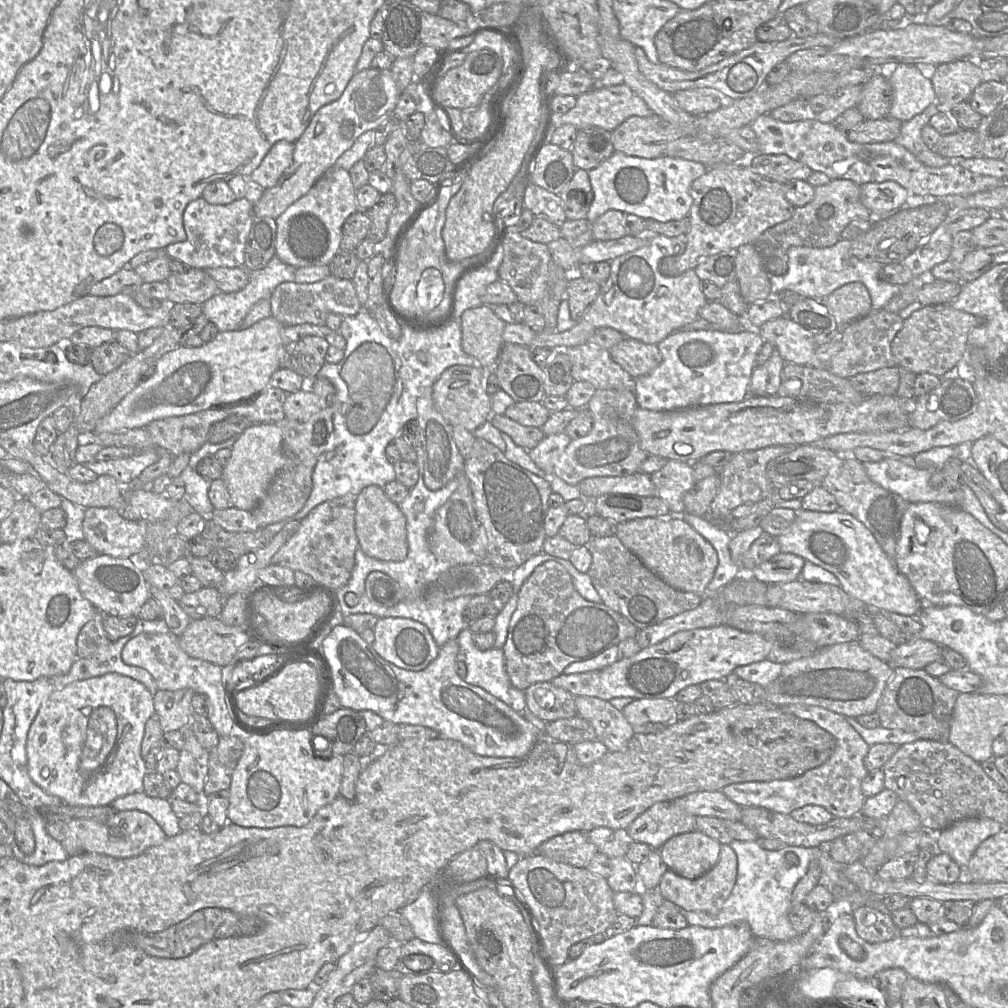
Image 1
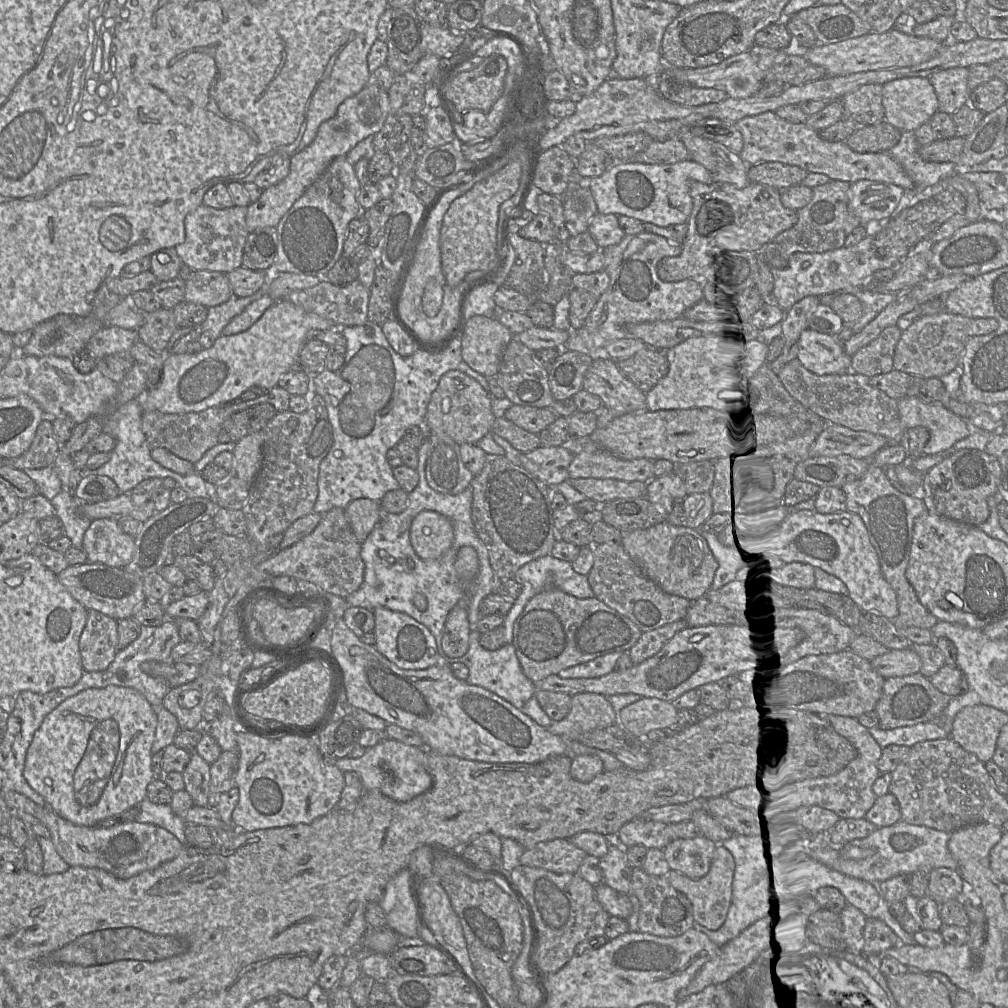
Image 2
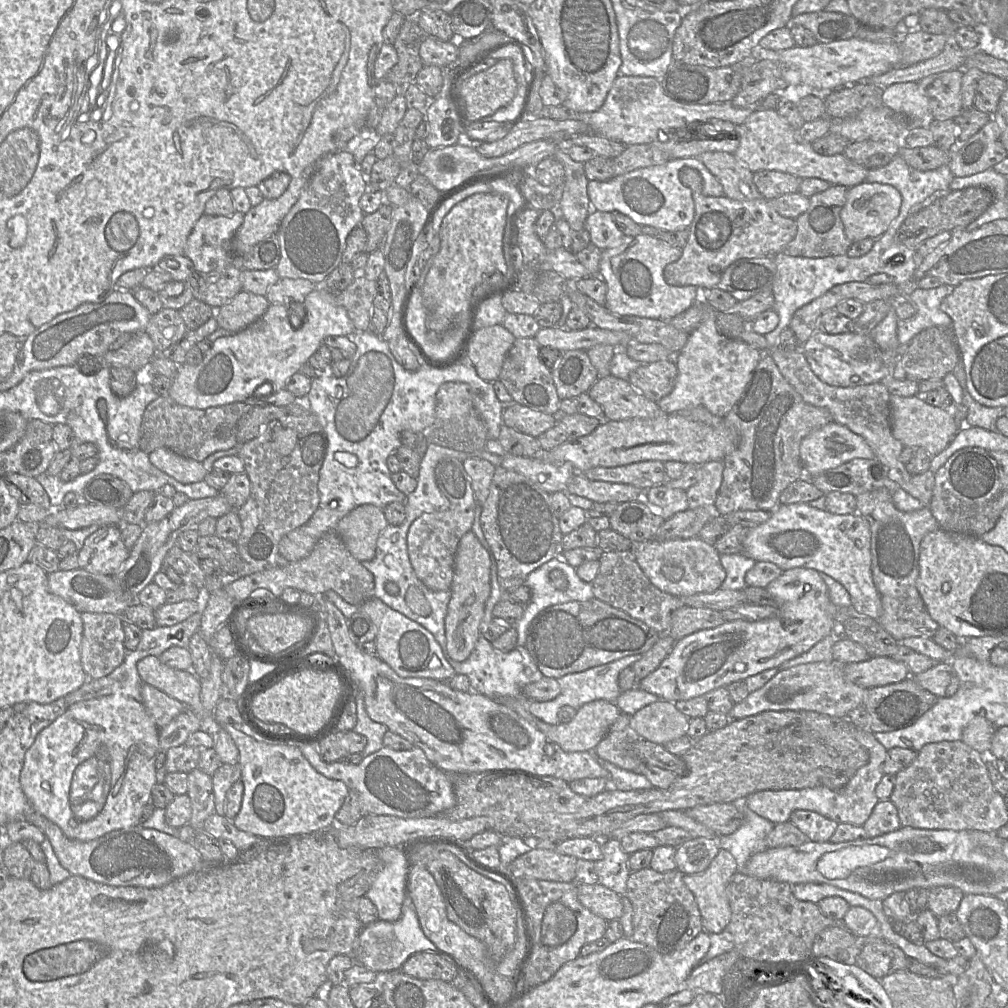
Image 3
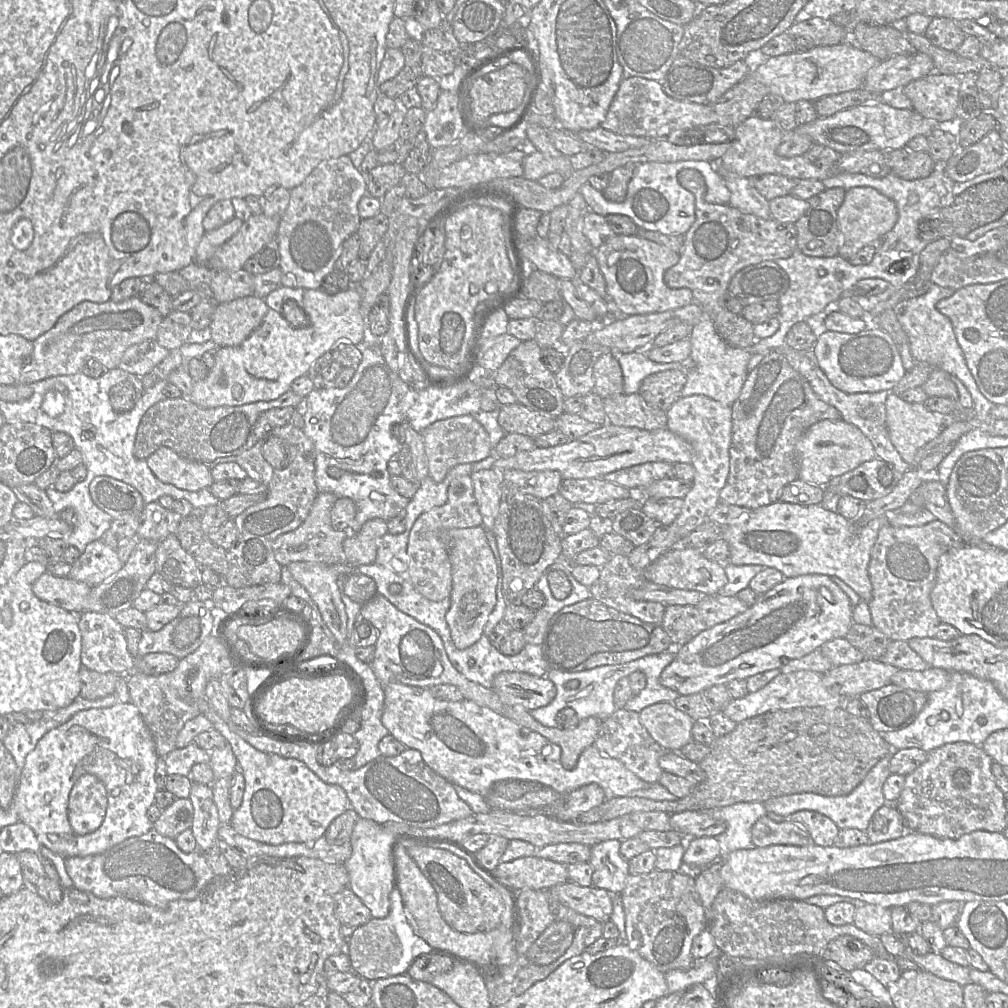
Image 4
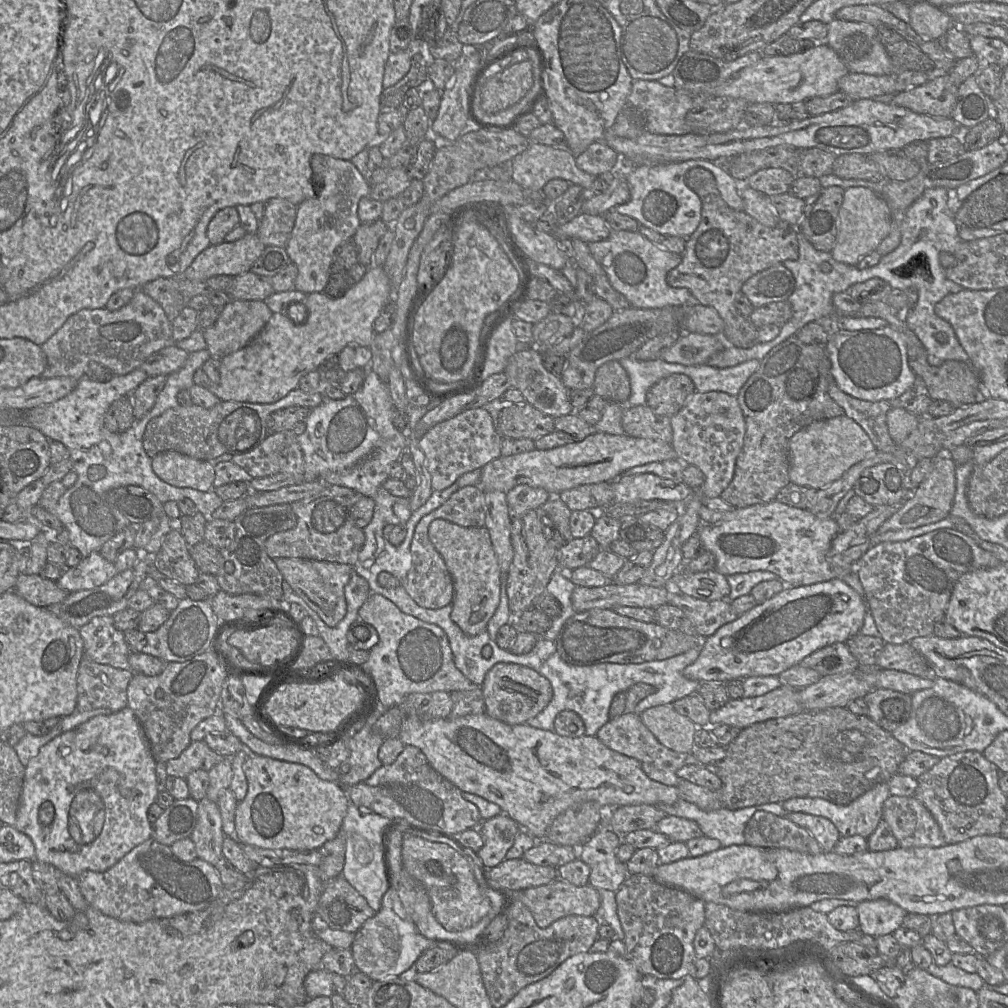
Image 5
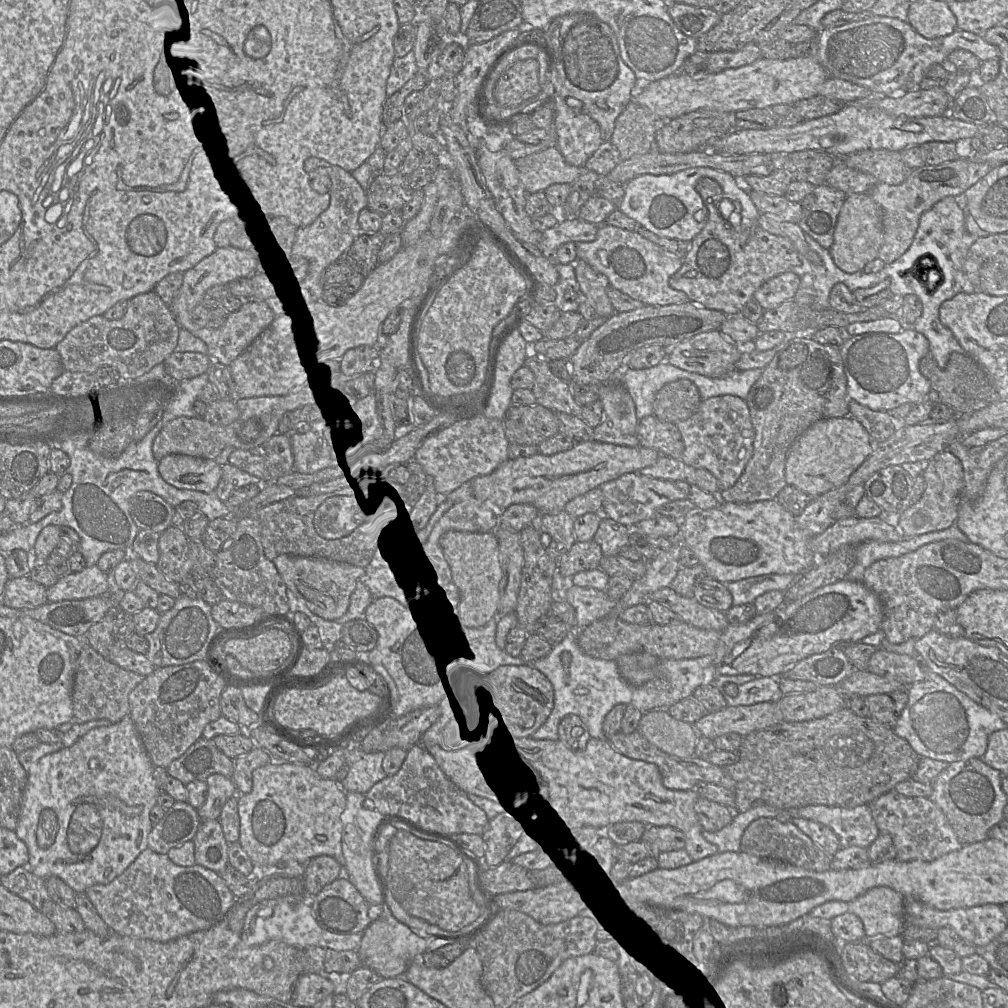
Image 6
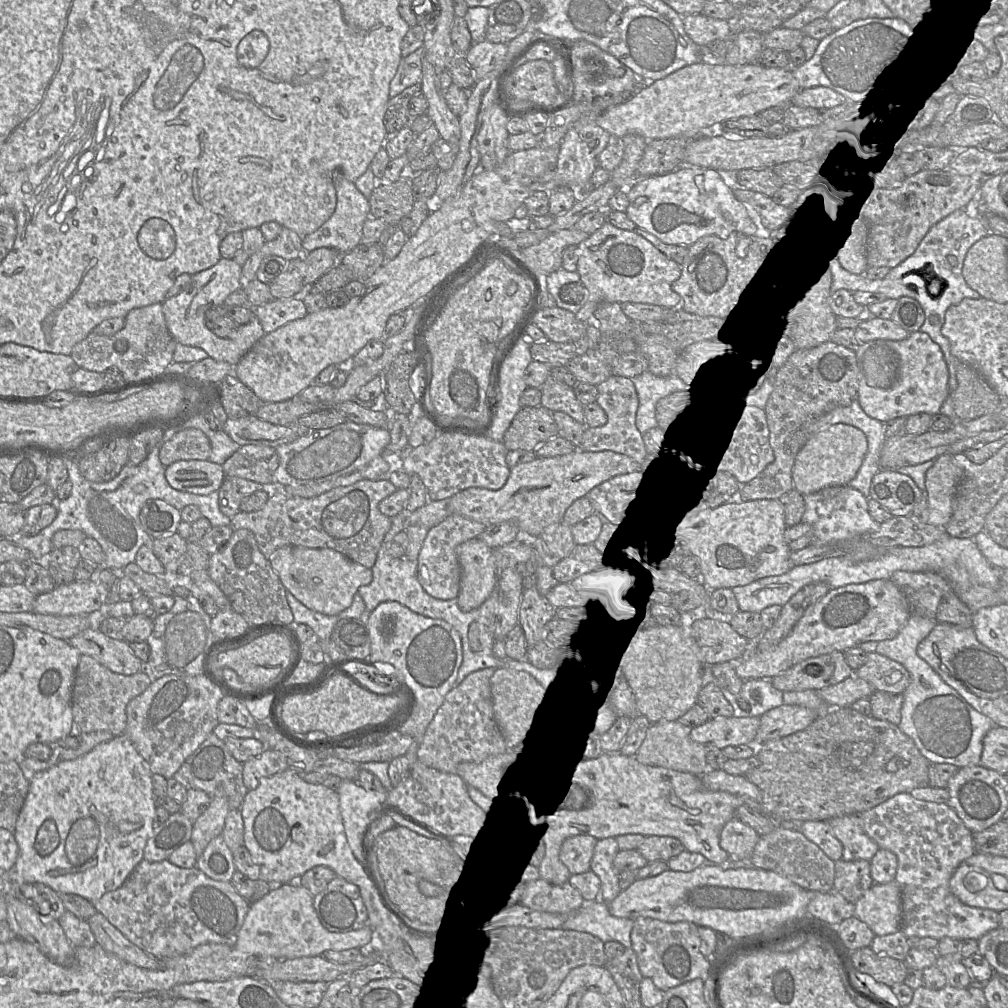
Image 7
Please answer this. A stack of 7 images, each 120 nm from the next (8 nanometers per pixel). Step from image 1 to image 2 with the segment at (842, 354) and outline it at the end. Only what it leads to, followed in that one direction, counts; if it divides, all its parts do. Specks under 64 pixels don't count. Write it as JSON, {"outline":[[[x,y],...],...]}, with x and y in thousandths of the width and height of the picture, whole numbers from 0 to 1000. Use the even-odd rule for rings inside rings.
{"outline":[[[891,322],[878,325],[869,336],[844,353],[844,370],[863,375],[884,369],[887,366],[888,344],[893,334]]]}

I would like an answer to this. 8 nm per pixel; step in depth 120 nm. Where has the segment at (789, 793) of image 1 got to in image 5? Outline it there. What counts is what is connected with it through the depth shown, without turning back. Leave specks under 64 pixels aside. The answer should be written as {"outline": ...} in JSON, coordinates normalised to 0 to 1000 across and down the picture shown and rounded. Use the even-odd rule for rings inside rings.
{"outline":[[[881,776],[870,778],[840,799],[831,799],[812,791],[788,791],[776,796],[781,806],[797,806],[822,813],[833,825],[834,830],[853,828],[861,831],[875,813],[876,799],[883,790]]]}

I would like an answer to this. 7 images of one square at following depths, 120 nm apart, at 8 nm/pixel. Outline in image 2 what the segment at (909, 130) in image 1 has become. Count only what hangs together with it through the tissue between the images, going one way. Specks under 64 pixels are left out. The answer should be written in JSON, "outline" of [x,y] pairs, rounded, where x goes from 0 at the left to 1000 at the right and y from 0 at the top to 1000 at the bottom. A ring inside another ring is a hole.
{"outline":[[[896,130],[892,141],[882,150],[895,165],[907,183],[907,190],[915,190],[921,186],[932,184],[948,173],[948,163],[944,161],[920,161],[912,153],[913,144],[908,130]]]}

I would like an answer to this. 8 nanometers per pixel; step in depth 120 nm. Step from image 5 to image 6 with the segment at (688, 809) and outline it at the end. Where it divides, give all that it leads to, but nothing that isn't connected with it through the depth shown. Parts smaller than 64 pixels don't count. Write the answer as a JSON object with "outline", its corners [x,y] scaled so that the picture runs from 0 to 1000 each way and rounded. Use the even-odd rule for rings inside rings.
{"outline":[[[751,800],[739,806],[728,806],[726,814],[712,824],[697,822],[698,831],[710,838],[713,845],[734,844],[735,831],[741,819],[753,811],[768,811],[775,814],[786,814],[790,810],[788,804],[768,803],[761,800]]]}

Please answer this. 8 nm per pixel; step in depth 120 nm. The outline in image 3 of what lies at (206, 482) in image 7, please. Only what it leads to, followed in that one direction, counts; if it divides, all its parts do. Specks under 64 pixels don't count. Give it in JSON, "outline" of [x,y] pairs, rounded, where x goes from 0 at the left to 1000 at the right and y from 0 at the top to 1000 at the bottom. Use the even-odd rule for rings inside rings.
{"outline":[[[165,443],[151,447],[148,456],[158,466],[182,480],[200,477],[206,469],[199,458],[177,451]]]}

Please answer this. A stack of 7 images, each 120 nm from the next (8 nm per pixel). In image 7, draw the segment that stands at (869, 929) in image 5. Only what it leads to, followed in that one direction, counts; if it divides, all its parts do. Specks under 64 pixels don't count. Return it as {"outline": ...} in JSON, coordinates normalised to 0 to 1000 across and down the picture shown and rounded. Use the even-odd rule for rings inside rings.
{"outline":[[[887,874],[867,876],[848,896],[847,909],[857,915],[868,929],[887,927],[894,921],[894,883]]]}

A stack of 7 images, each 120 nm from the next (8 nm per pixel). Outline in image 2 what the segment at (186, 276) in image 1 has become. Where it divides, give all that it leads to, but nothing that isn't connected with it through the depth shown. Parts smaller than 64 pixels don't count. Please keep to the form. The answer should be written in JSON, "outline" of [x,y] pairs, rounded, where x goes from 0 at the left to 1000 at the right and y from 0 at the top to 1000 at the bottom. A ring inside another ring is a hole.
{"outline":[[[192,269],[184,279],[183,300],[199,302],[205,306],[220,302],[231,294],[224,271]]]}

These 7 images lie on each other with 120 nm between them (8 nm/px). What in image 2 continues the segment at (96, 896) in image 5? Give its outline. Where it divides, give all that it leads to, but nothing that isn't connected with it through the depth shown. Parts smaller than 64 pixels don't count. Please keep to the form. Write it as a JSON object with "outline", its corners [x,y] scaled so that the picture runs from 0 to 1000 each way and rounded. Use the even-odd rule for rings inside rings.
{"outline":[[[1,784],[1,790],[13,809],[28,819],[42,817],[48,821],[56,844],[69,859],[99,861],[115,871],[127,872],[173,852],[185,840],[173,827],[153,817],[127,814],[111,820],[75,818],[58,810],[47,799],[37,799],[18,786]]]}

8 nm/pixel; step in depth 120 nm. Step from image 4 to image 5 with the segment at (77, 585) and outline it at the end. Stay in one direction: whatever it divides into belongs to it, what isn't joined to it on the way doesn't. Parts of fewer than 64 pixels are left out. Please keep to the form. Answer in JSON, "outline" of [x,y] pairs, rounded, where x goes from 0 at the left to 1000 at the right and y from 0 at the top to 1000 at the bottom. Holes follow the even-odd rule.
{"outline":[[[22,569],[16,574],[14,587],[30,599],[48,602],[63,595],[68,587],[58,582],[55,576],[39,569]]]}

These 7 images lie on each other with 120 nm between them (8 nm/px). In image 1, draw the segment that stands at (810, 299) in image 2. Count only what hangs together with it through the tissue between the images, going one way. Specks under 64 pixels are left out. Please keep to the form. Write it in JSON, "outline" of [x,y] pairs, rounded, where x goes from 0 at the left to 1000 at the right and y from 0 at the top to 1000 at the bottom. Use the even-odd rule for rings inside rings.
{"outline":[[[768,346],[764,356],[747,367],[743,382],[743,392],[770,392],[776,378],[776,367],[780,361],[773,349]]]}

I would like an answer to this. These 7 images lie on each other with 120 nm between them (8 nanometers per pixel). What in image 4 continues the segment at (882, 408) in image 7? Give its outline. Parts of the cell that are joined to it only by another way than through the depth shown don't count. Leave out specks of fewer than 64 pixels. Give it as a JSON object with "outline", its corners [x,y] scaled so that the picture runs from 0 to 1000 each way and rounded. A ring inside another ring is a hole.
{"outline":[[[873,324],[849,331],[819,328],[811,334],[807,350],[825,382],[838,390],[885,388],[900,369],[891,344]]]}

